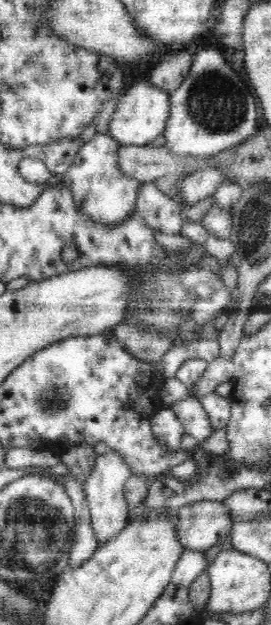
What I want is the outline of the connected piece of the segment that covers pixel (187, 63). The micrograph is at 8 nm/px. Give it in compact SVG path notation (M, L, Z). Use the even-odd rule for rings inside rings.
M186 49L174 51L170 55L165 55L160 63L151 65L149 80L158 89L172 93L185 79L192 63L193 55L190 55Z

